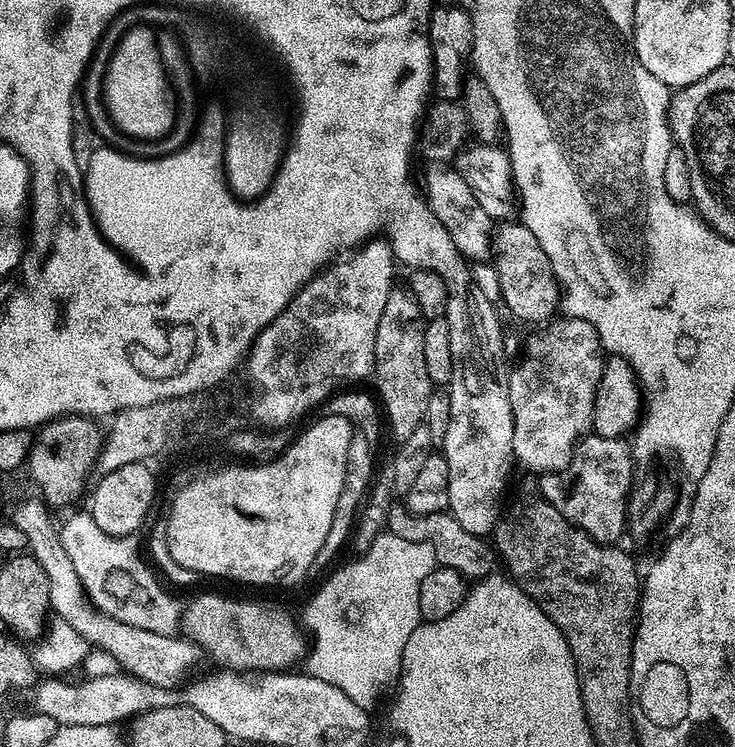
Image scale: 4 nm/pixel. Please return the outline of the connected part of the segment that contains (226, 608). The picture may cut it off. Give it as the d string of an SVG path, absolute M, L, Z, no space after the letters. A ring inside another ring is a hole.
M212 592L183 605L182 632L205 657L220 664L216 666L233 672L283 672L299 665L306 656L306 632L297 617L295 620L280 608L267 608L252 600L231 600Z

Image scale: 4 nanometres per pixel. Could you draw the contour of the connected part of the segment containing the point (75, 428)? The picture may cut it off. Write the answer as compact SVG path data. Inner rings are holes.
M59 416L57 420L49 420L35 433L26 473L36 483L36 488L40 491L37 492L39 499L49 509L71 509L71 504L83 494L84 487L85 492L89 487L96 461L100 458L100 449L104 447L105 433L96 424L99 423L90 416Z

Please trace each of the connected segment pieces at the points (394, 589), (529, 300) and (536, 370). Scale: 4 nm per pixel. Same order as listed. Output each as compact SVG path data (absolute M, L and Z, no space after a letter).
M389 532L380 533L369 550L354 559L327 578L304 610L302 624L311 638L304 664L309 675L336 686L356 705L368 710L380 692L399 677L406 642L422 622L418 602L421 582L437 562L431 542L411 542Z
M500 222L495 225L492 234L491 259L497 272L498 284L501 287L501 303L518 319L524 322L547 323L559 307L558 285L548 265L538 238L530 234L523 222Z
M565 316L558 319L537 329L540 331L527 340L520 362L515 368L513 366L508 376L511 414L514 417L513 457L519 465L521 463L535 474L564 469L576 445L591 431L596 386L601 380L606 359L597 332L588 322Z

